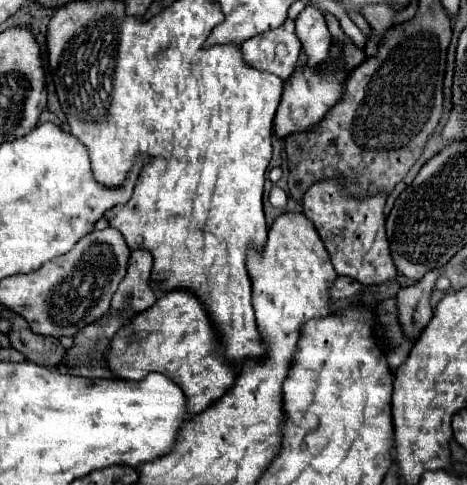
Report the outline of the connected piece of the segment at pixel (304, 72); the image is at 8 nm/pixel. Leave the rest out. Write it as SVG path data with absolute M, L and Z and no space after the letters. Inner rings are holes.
M332 37L330 45L330 55L326 61L318 63L316 67L304 65L292 73L288 81L284 81L284 93L282 101L278 105L274 117L274 135L276 137L288 137L288 133L300 133L300 129L308 129L308 125L316 125L340 101L340 93L344 93L344 81L350 75L350 69L346 67L346 51L344 51L344 41Z

